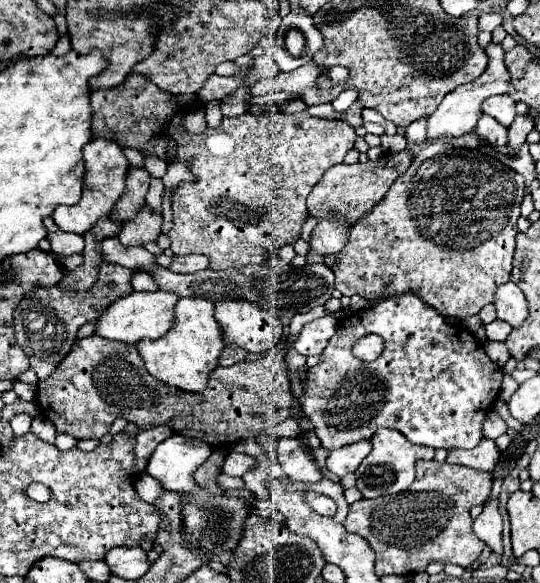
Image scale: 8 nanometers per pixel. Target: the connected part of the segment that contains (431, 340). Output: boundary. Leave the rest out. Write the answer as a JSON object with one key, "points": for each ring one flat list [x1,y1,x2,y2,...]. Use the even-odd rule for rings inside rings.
{"points":[[403,293,383,299,339,323,339,329,323,351,321,363,309,369,309,379,301,397,301,409,311,419,321,445,329,451,357,443,361,439,371,439,379,427,397,429,411,443,433,449,473,449,485,439,481,423,487,417,491,403,499,395,501,381,503,369,499,369,487,357,485,349,477,343,469,329,451,325,443,315,425,305,415,293],[369,333,383,337,385,349,381,357,365,363,353,355,351,347]]}

